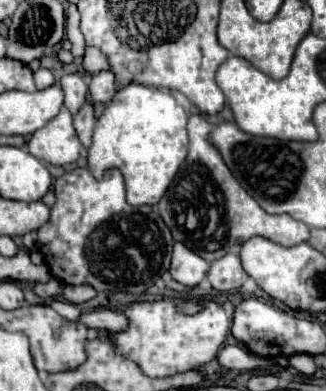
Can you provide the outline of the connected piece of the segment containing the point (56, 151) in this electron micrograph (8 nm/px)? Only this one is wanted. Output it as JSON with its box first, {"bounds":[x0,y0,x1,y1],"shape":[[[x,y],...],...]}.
{"bounds":[28,107,82,167],"shape":[[[62,107],[62,111],[42,129],[38,129],[28,141],[28,151],[36,159],[58,167],[76,163],[80,149],[82,145],[78,143],[78,137],[72,127],[72,115],[66,107]]]}

